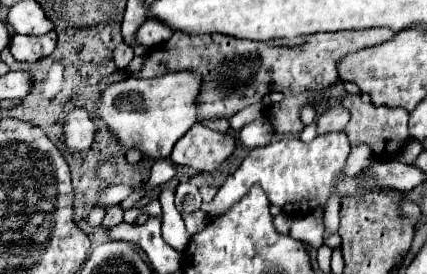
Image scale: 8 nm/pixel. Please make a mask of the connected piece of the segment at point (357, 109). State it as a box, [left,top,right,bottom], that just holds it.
[341,93,409,159]

